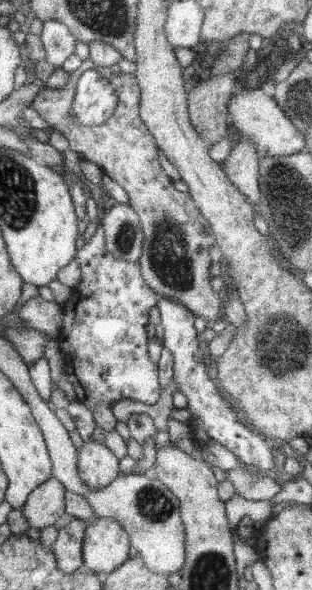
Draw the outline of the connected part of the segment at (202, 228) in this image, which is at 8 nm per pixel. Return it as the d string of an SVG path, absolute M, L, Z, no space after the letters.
M82 61L81 66L70 73L67 84L59 91L43 88L32 100L32 107L44 118L54 131L60 132L69 140L70 149L77 153L79 158L96 163L102 172L111 180L118 182L128 196L128 205L138 214L144 236L143 252L138 260L143 280L162 298L170 298L180 302L185 308L189 308L195 316L201 316L205 320L216 322L223 316L223 300L211 286L212 277L209 275L209 266L212 258L210 248L215 245L215 237L209 221L201 214L189 193L178 191L174 183L163 170L157 154L157 144L154 136L148 131L141 120L139 101L140 88L134 74L109 73L103 70L105 76L112 82L117 90L118 104L115 112L99 126L84 127L72 121L73 99L76 93L76 84L83 71L98 69L91 61Z

